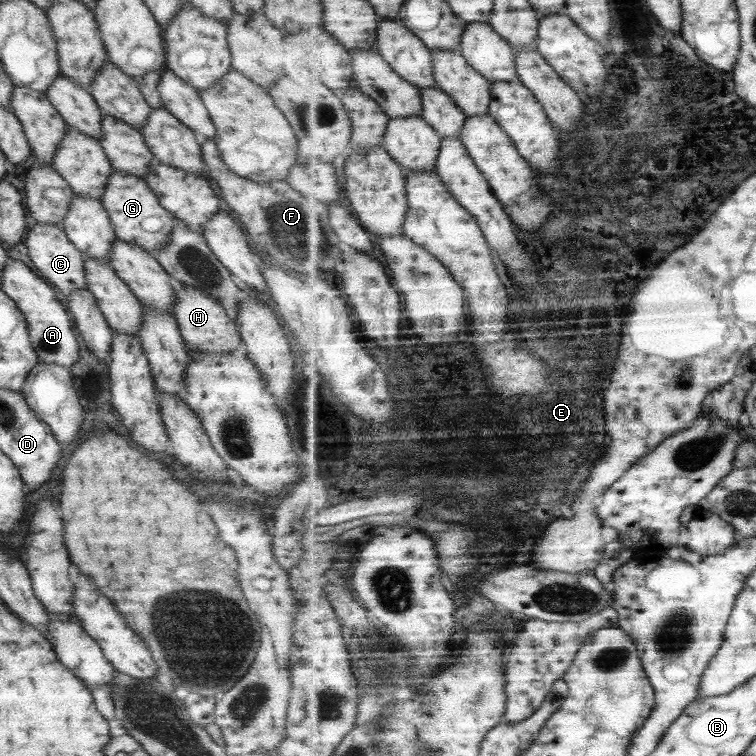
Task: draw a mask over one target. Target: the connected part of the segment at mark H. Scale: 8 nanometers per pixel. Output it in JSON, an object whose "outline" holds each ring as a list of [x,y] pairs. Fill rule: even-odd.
{"outline":[[[174,283],[174,288],[176,291],[173,314],[186,348],[199,352],[215,352],[215,354],[234,352],[241,341],[239,327],[235,321],[230,320],[218,299],[185,284]]]}

